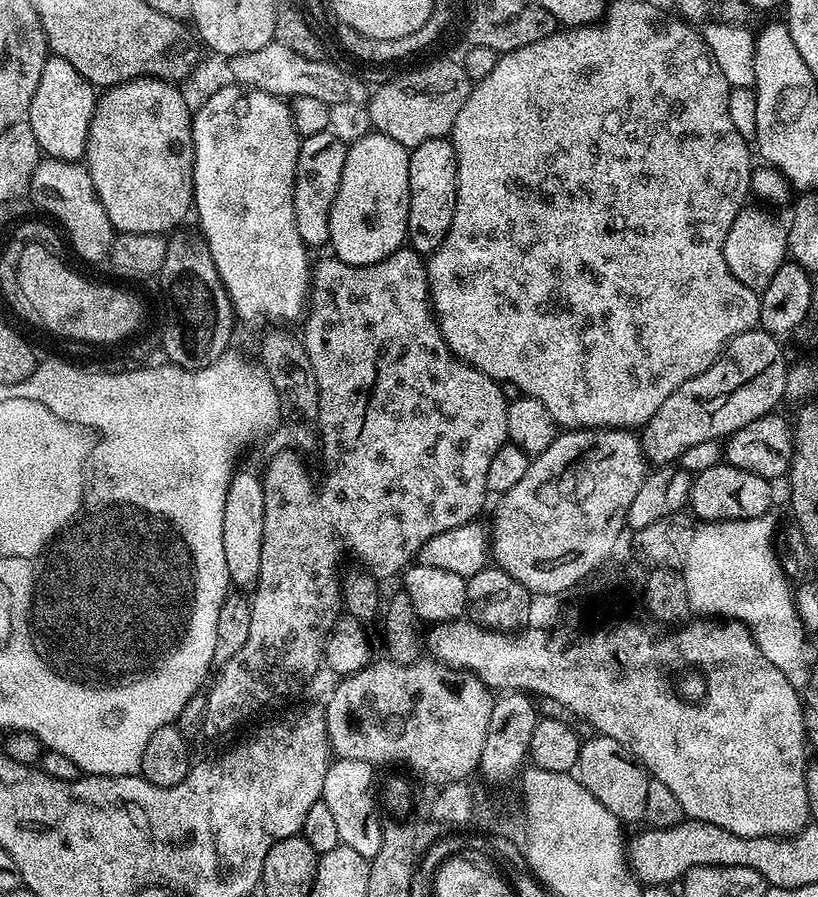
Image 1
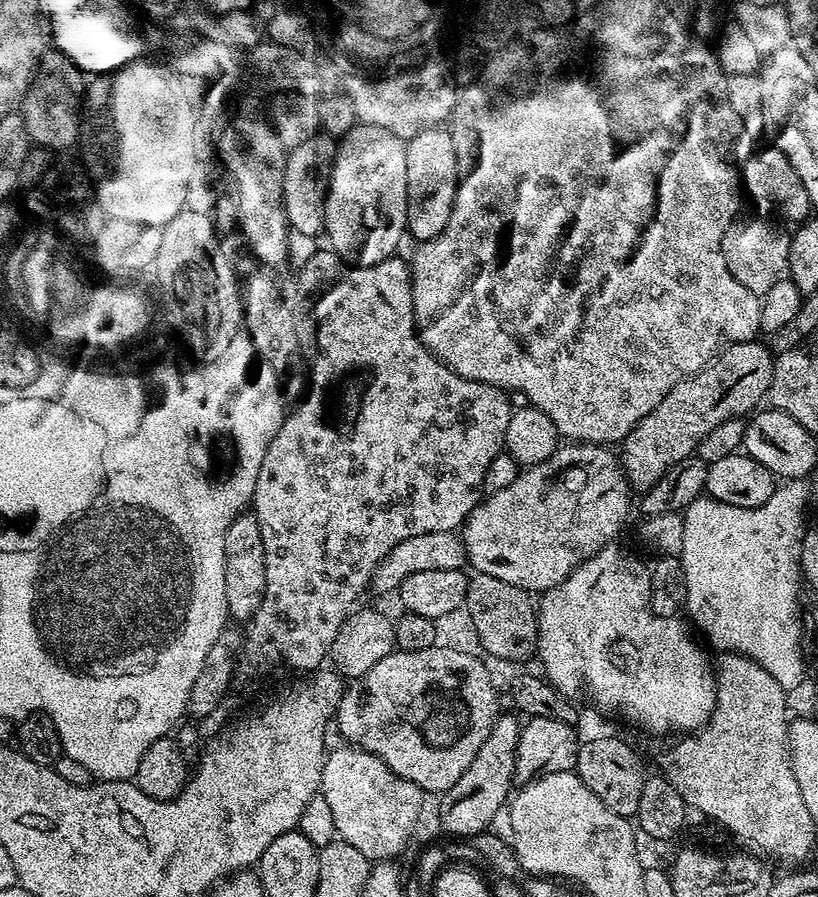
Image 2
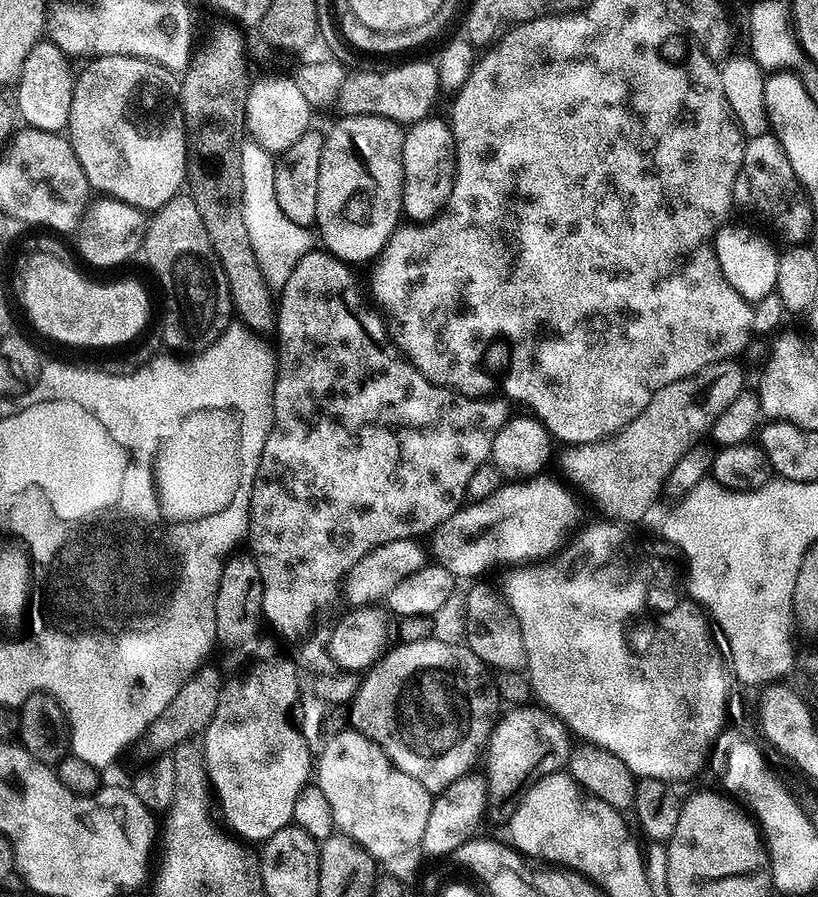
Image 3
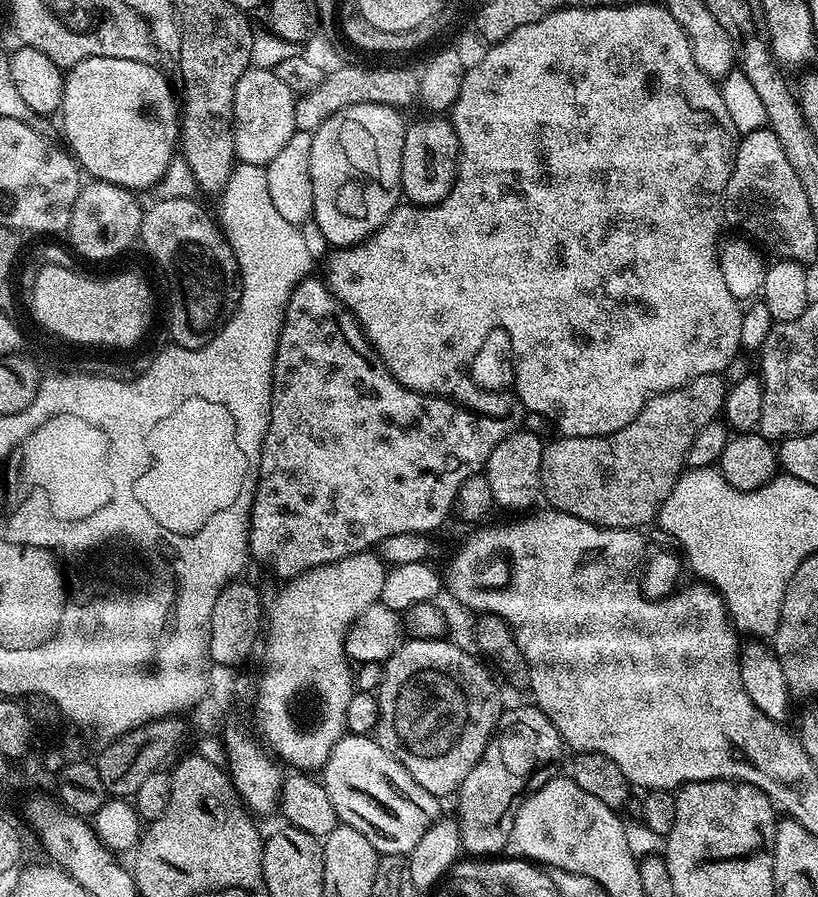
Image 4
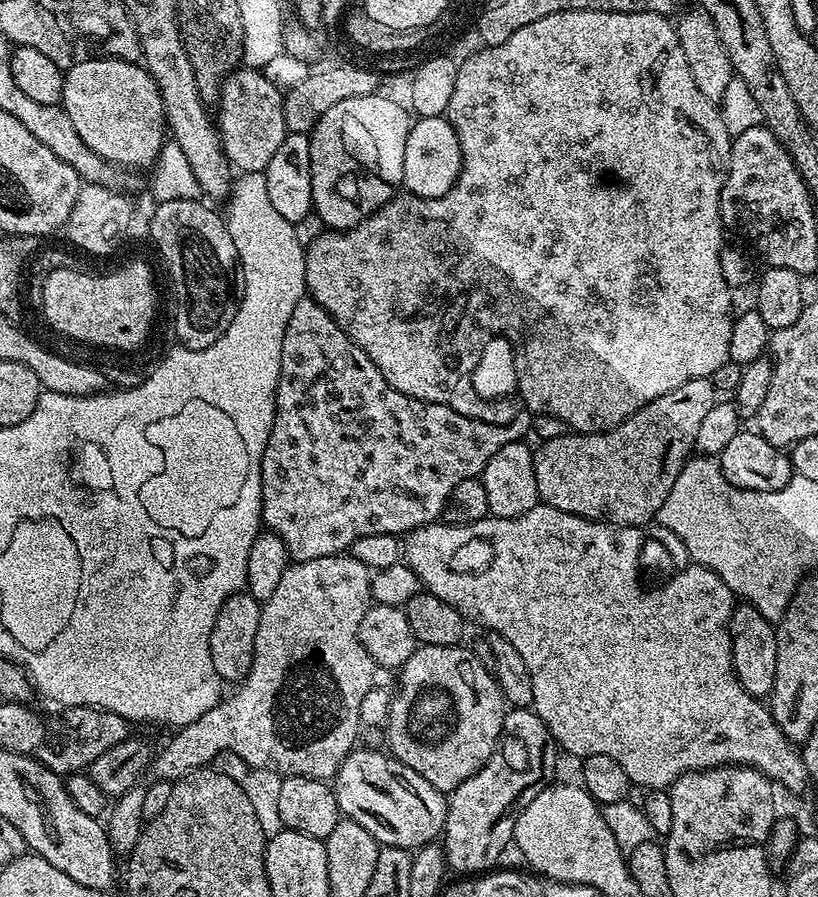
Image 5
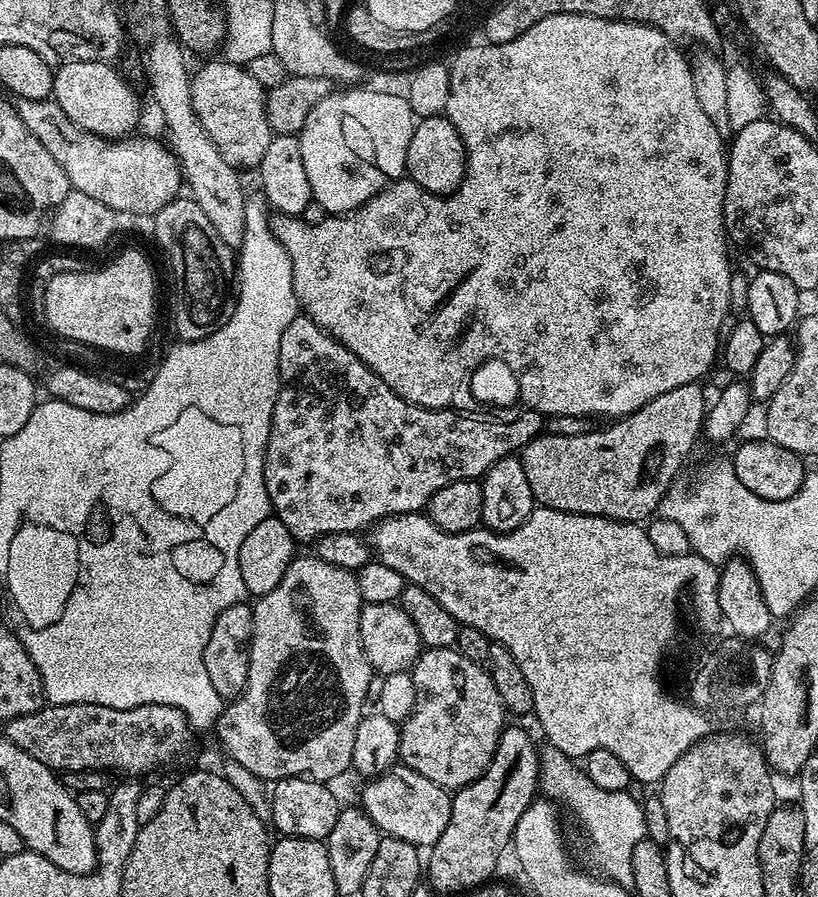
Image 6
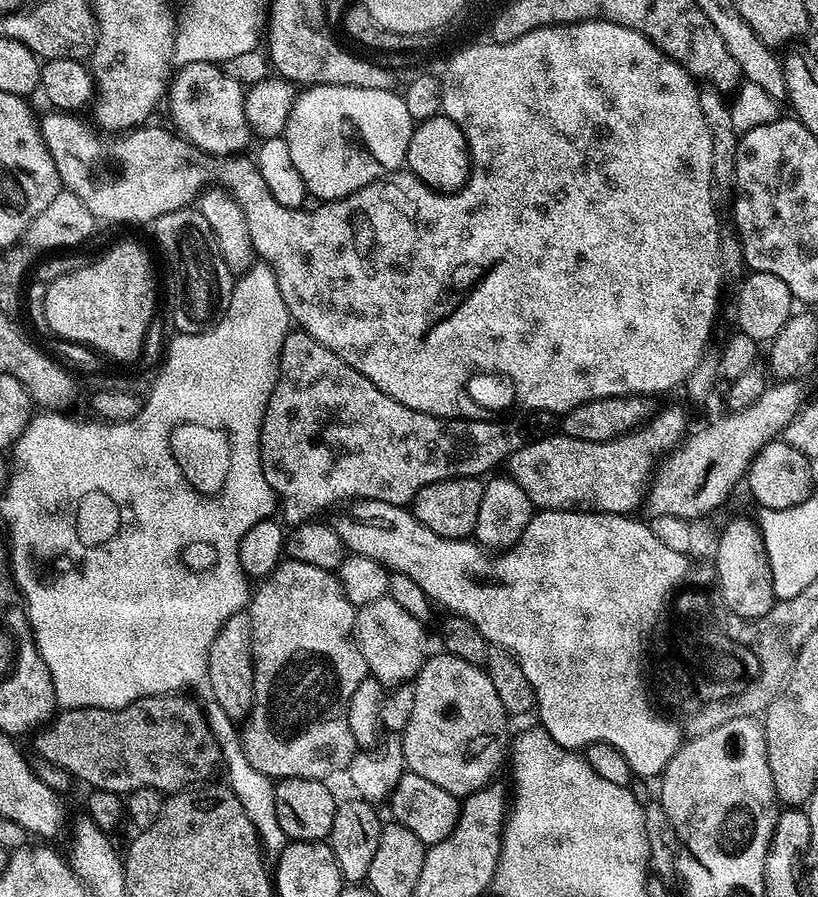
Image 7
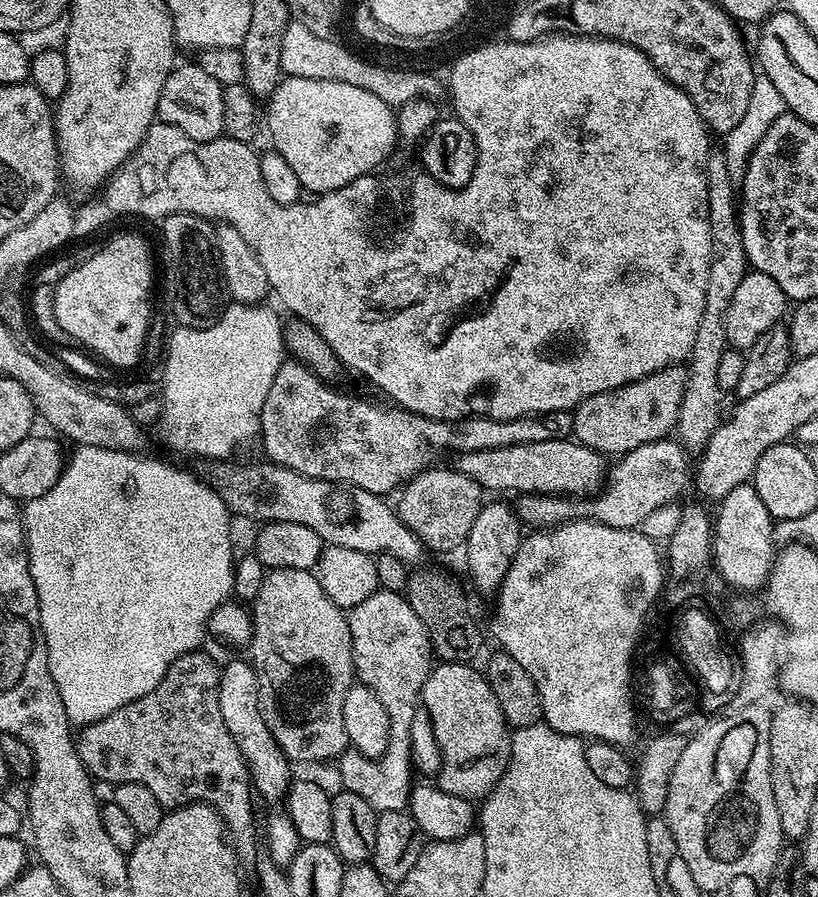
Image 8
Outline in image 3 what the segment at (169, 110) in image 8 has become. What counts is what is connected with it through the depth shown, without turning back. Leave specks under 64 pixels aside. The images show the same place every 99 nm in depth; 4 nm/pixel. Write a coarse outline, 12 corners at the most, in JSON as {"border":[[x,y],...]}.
{"border":[[295,79],[251,81],[244,126],[255,144],[285,152],[314,109]]}

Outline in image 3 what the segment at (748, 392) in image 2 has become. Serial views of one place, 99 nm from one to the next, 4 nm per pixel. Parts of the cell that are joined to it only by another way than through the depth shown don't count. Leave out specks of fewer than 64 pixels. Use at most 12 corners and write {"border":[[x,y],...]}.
{"border":[[720,360],[652,393],[625,428],[560,472],[631,526],[745,391]]}

